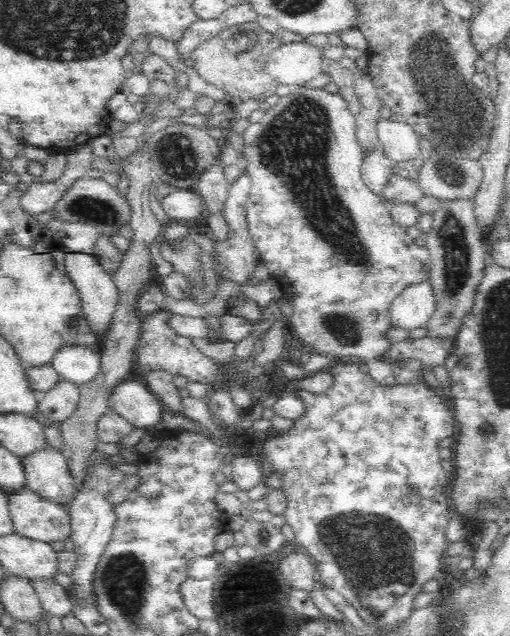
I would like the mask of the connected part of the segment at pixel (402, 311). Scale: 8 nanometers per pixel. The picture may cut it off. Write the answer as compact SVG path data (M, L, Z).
M428 280L411 282L392 300L393 326L419 328L434 314L436 300L432 284Z

